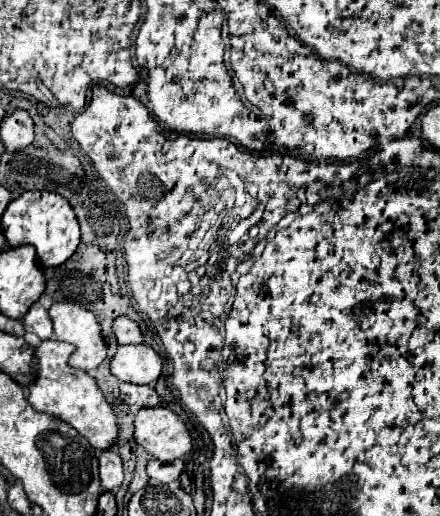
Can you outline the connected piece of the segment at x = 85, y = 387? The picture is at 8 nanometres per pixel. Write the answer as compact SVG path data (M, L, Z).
M44 339L36 347L36 359L38 359L38 375L34 383L26 387L28 403L42 413L54 415L66 423L70 423L82 437L88 439L88 443L96 449L108 449L116 441L118 423L112 413L112 407L108 405L104 393L98 389L94 377L90 377L86 371L70 369L68 357L72 353L72 345L56 341L56 339Z

